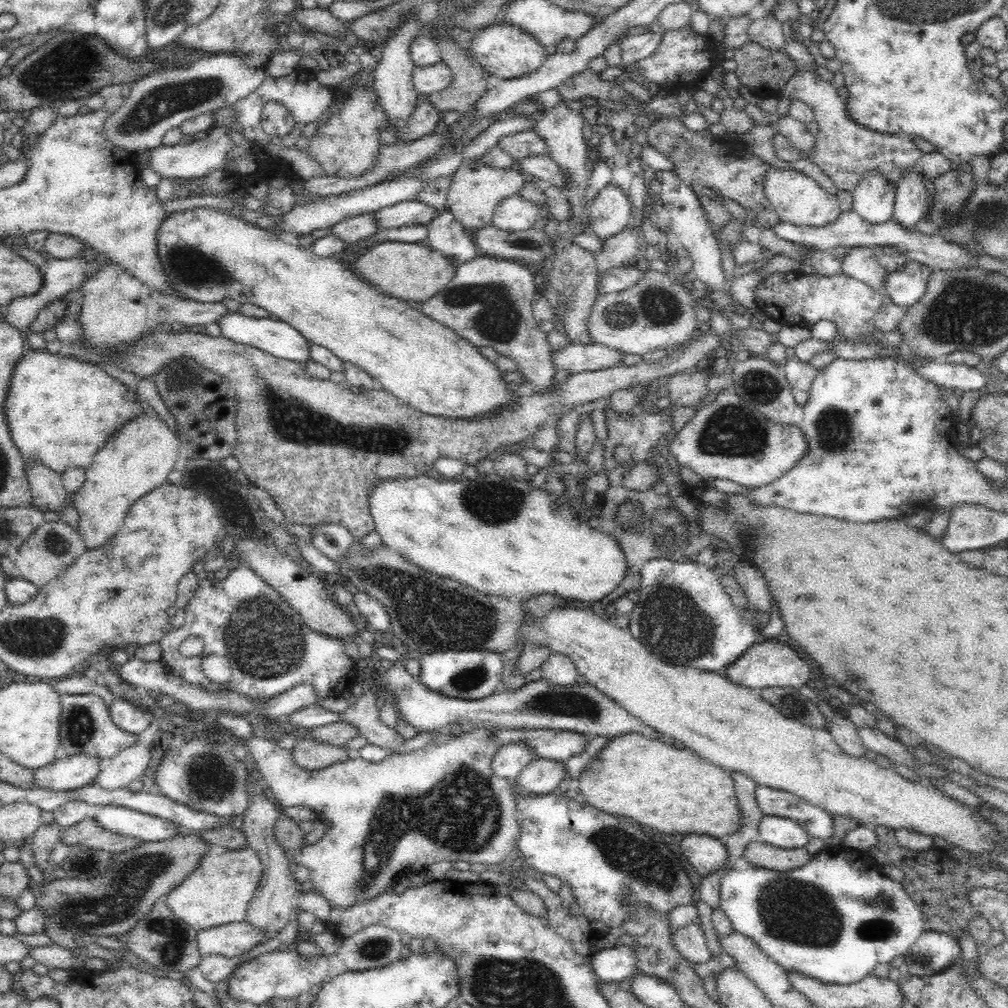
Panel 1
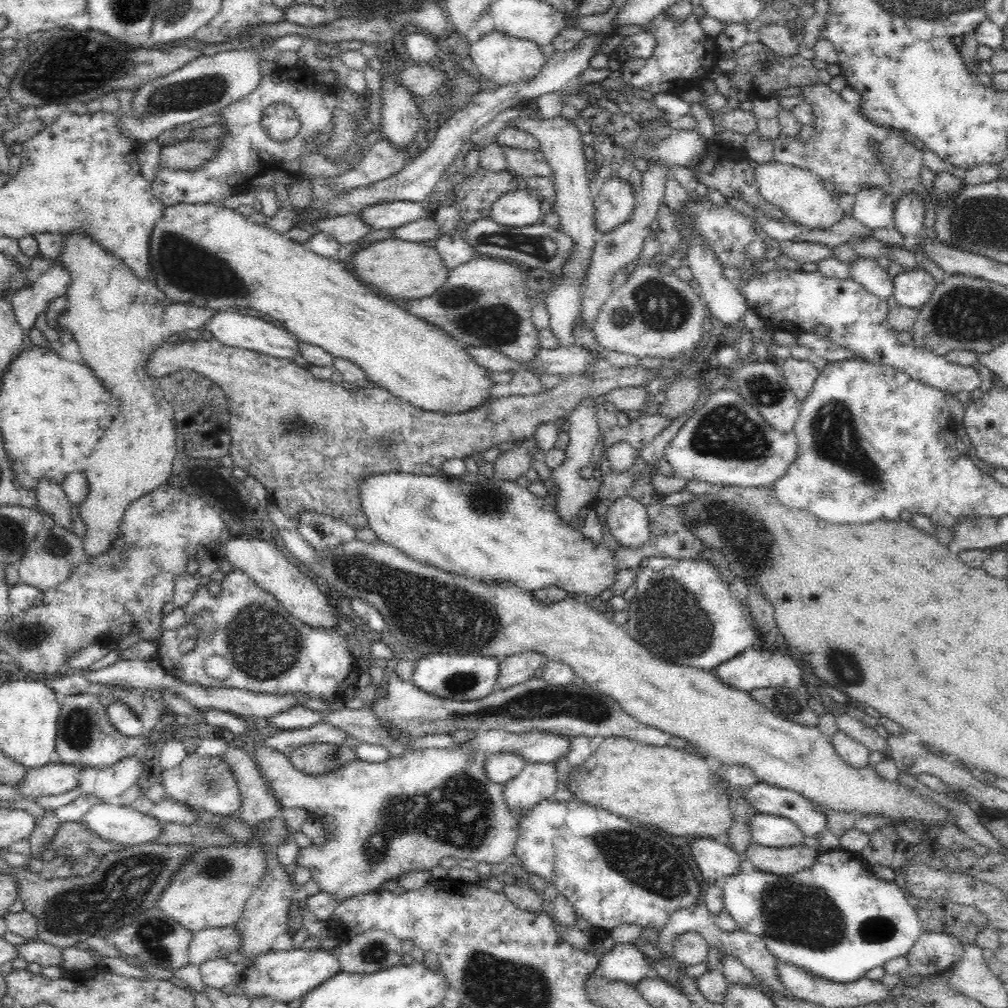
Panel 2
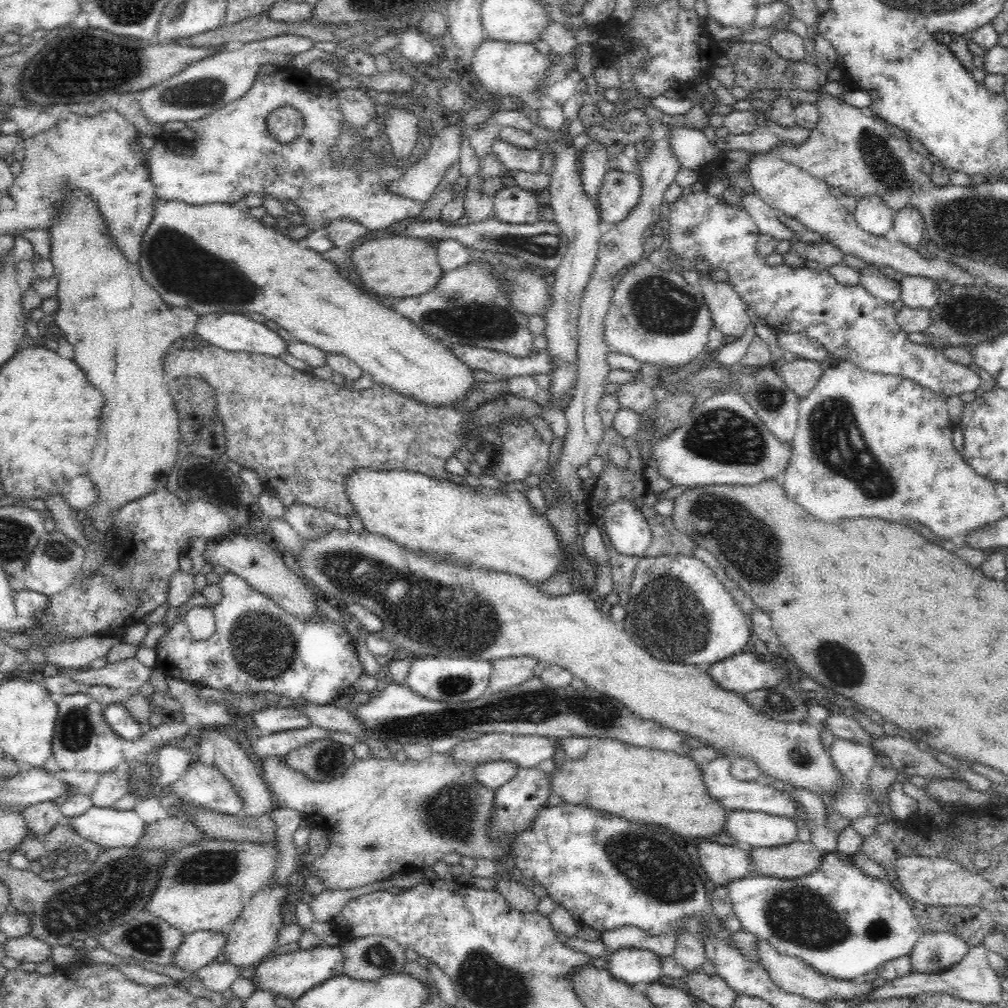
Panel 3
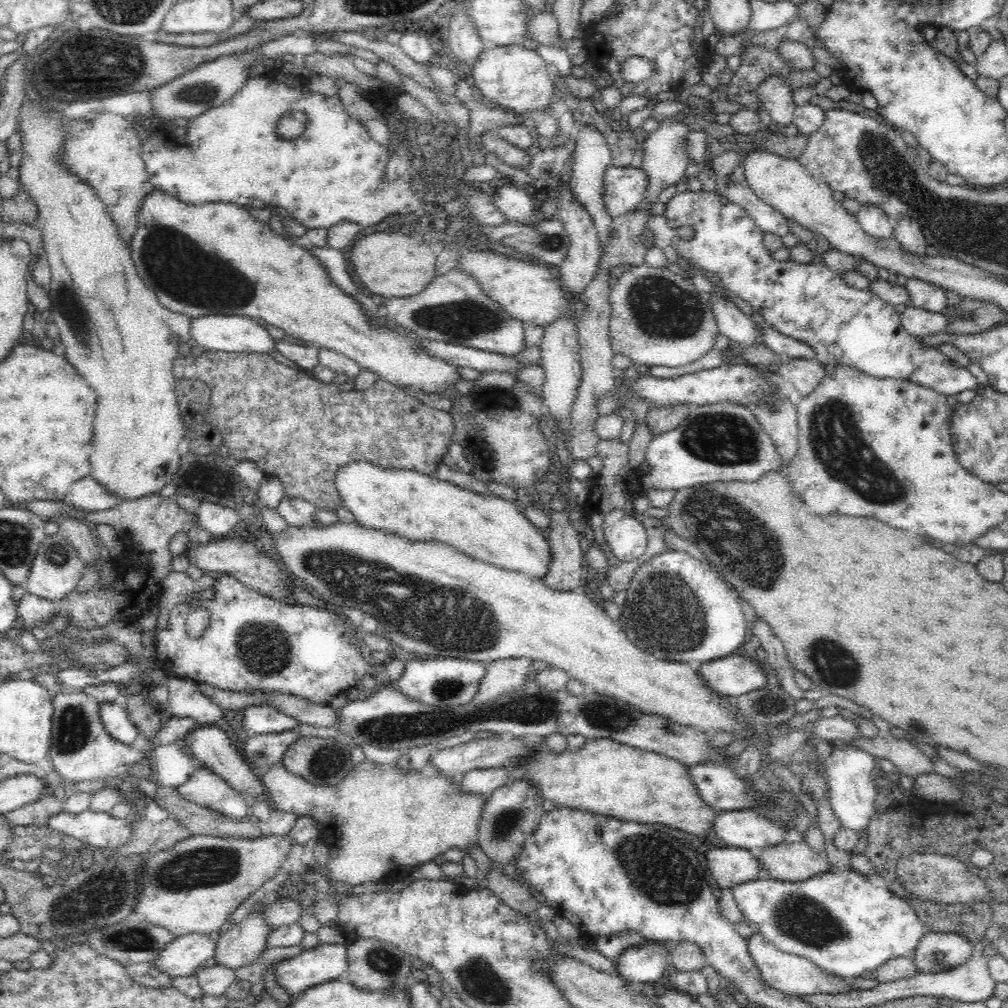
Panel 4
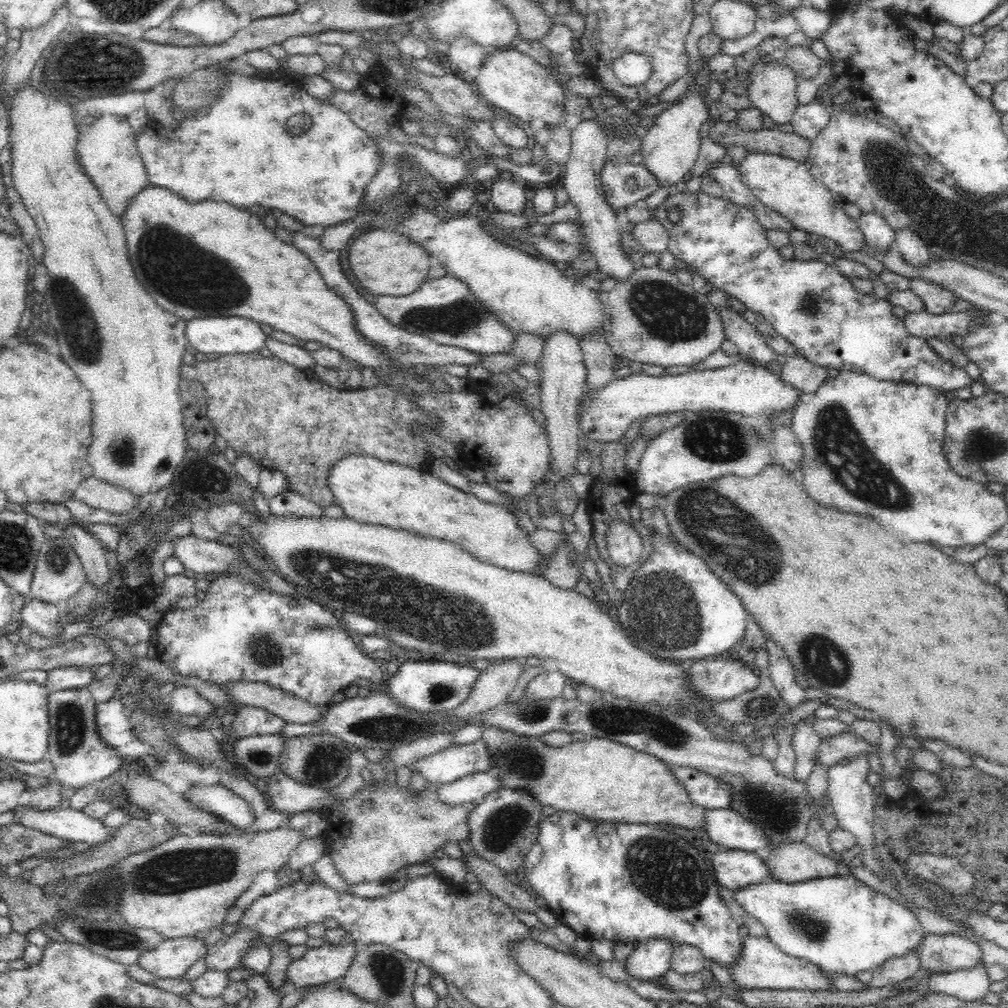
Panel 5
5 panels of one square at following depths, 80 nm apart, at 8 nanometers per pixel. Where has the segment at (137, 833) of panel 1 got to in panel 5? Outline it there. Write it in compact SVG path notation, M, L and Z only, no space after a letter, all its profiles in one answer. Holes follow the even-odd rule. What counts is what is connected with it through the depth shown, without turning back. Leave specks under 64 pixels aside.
M17 805L10 811L14 823L65 841L86 842L91 846L110 840L113 834L102 825L101 819L90 817L67 805L46 810Z

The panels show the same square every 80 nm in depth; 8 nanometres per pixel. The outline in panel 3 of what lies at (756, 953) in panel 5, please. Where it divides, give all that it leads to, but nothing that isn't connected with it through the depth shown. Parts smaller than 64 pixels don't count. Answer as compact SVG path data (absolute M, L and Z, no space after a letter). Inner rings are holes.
M757 938L757 954L759 963L766 970L769 978L776 984L782 991L789 994L796 994L815 1000L822 1003L824 1000L838 1000L849 998L858 998L858 996L870 995L873 992L873 984L868 982L864 984L854 984L848 980L839 980L830 976L822 975L822 973L814 970L812 965L807 964L802 959L794 956L784 955L778 952L778 949L770 945L766 940Z

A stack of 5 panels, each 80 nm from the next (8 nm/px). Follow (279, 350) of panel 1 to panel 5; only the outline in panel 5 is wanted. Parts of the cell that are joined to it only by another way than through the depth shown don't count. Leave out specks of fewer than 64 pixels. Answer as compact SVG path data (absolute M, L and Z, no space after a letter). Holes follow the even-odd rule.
M207 316L206 318L187 320L185 335L188 339L188 344L193 346L196 352L201 352L208 356L253 353L264 347L264 340L266 340L264 332L260 329L260 323L241 316Z

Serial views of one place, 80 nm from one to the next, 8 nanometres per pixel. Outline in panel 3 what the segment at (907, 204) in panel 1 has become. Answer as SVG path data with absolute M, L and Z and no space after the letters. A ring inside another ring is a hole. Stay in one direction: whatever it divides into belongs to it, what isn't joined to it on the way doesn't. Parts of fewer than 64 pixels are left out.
M904 207L894 214L893 229L896 231L899 242L917 250L924 239L925 224L918 209Z

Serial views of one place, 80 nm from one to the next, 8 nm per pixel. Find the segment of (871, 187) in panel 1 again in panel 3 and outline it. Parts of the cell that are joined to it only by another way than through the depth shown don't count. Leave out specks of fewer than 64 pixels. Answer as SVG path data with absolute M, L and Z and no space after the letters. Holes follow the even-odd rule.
M864 196L857 201L853 215L865 232L870 235L884 237L891 228L895 215L890 207L887 207L882 198L876 196Z

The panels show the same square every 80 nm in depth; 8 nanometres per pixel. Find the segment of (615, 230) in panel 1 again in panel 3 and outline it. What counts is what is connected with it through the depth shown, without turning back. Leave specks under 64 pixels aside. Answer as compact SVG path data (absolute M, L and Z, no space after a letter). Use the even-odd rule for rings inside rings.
M610 168L605 176L597 204L602 222L617 225L638 204L642 192L638 170L623 172Z

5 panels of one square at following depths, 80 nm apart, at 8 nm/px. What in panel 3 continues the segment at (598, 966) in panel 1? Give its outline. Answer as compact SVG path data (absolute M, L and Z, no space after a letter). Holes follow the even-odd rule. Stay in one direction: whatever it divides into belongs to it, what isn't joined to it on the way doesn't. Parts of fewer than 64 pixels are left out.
M624 948L608 957L608 971L612 977L628 985L650 985L662 975L660 960L661 958L650 950Z

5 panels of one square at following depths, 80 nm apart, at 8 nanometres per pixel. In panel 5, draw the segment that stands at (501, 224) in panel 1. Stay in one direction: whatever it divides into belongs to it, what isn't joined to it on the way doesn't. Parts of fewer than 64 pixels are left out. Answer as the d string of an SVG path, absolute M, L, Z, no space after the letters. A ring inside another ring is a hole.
M502 174L490 186L491 200L502 212L522 214L526 204L525 184L515 177Z

